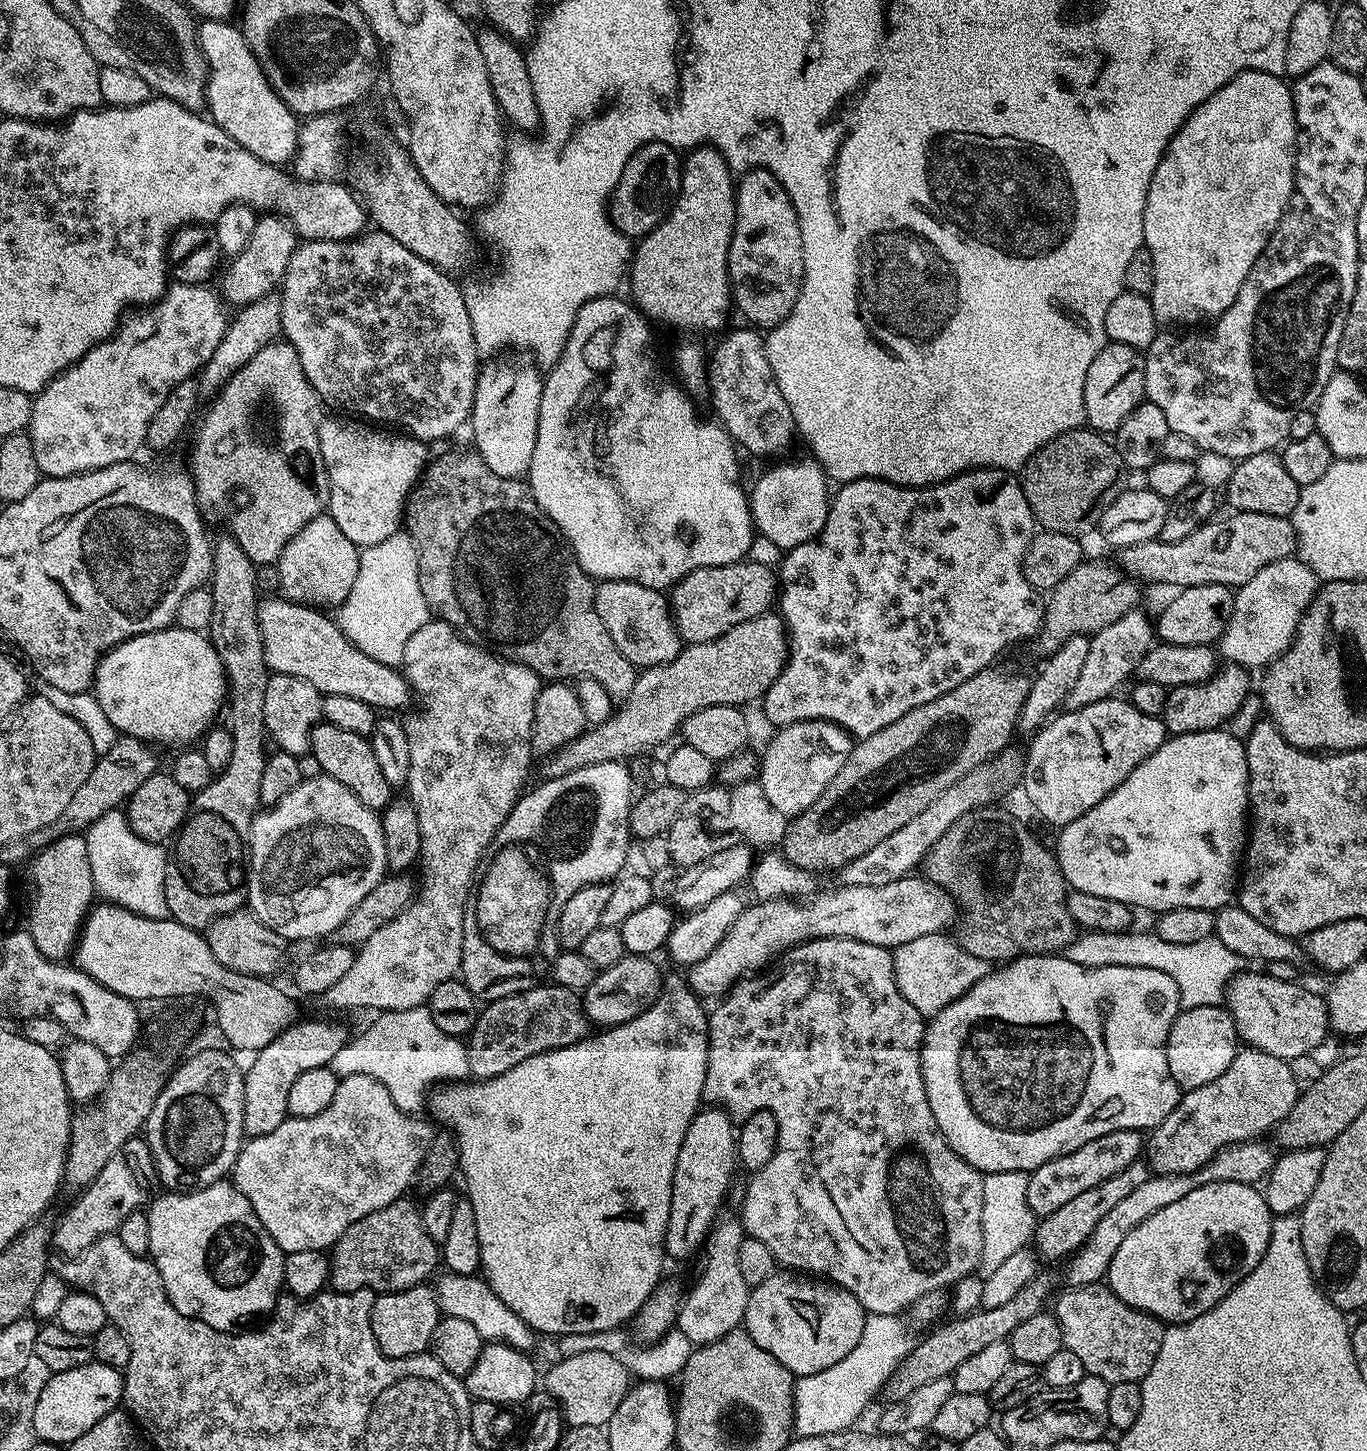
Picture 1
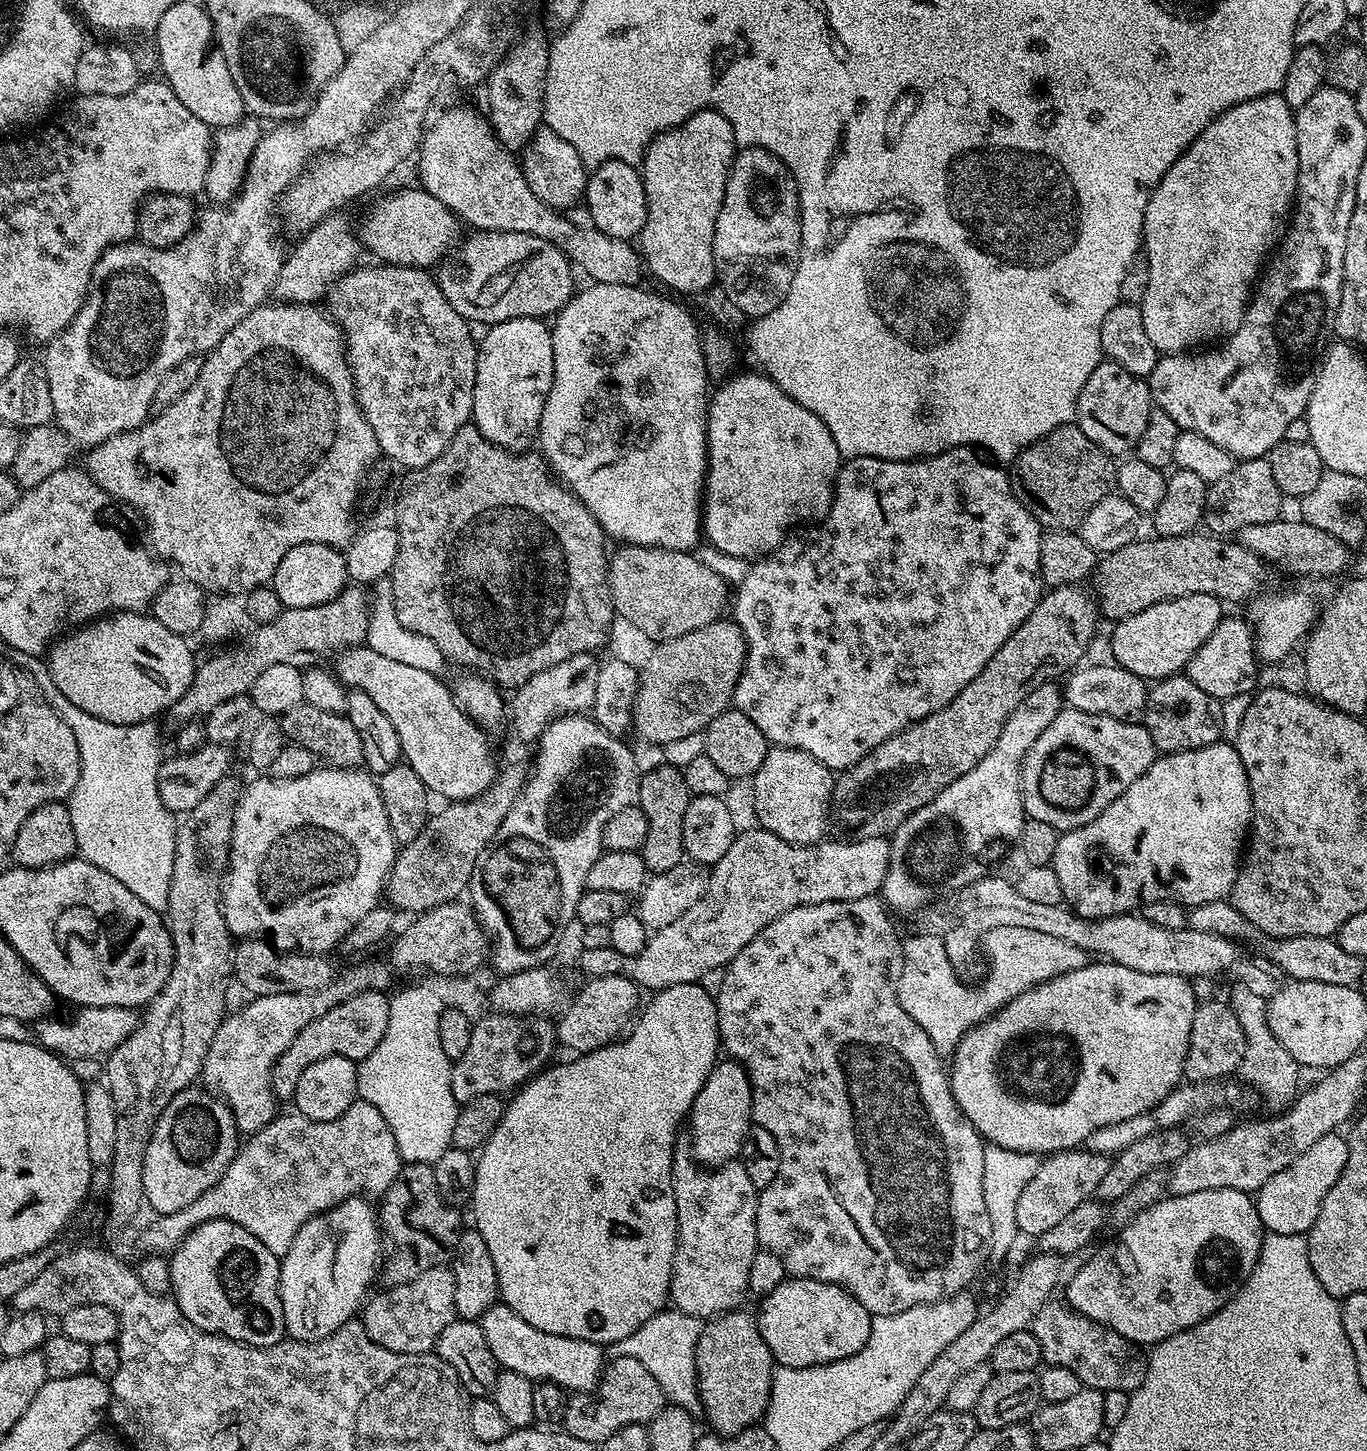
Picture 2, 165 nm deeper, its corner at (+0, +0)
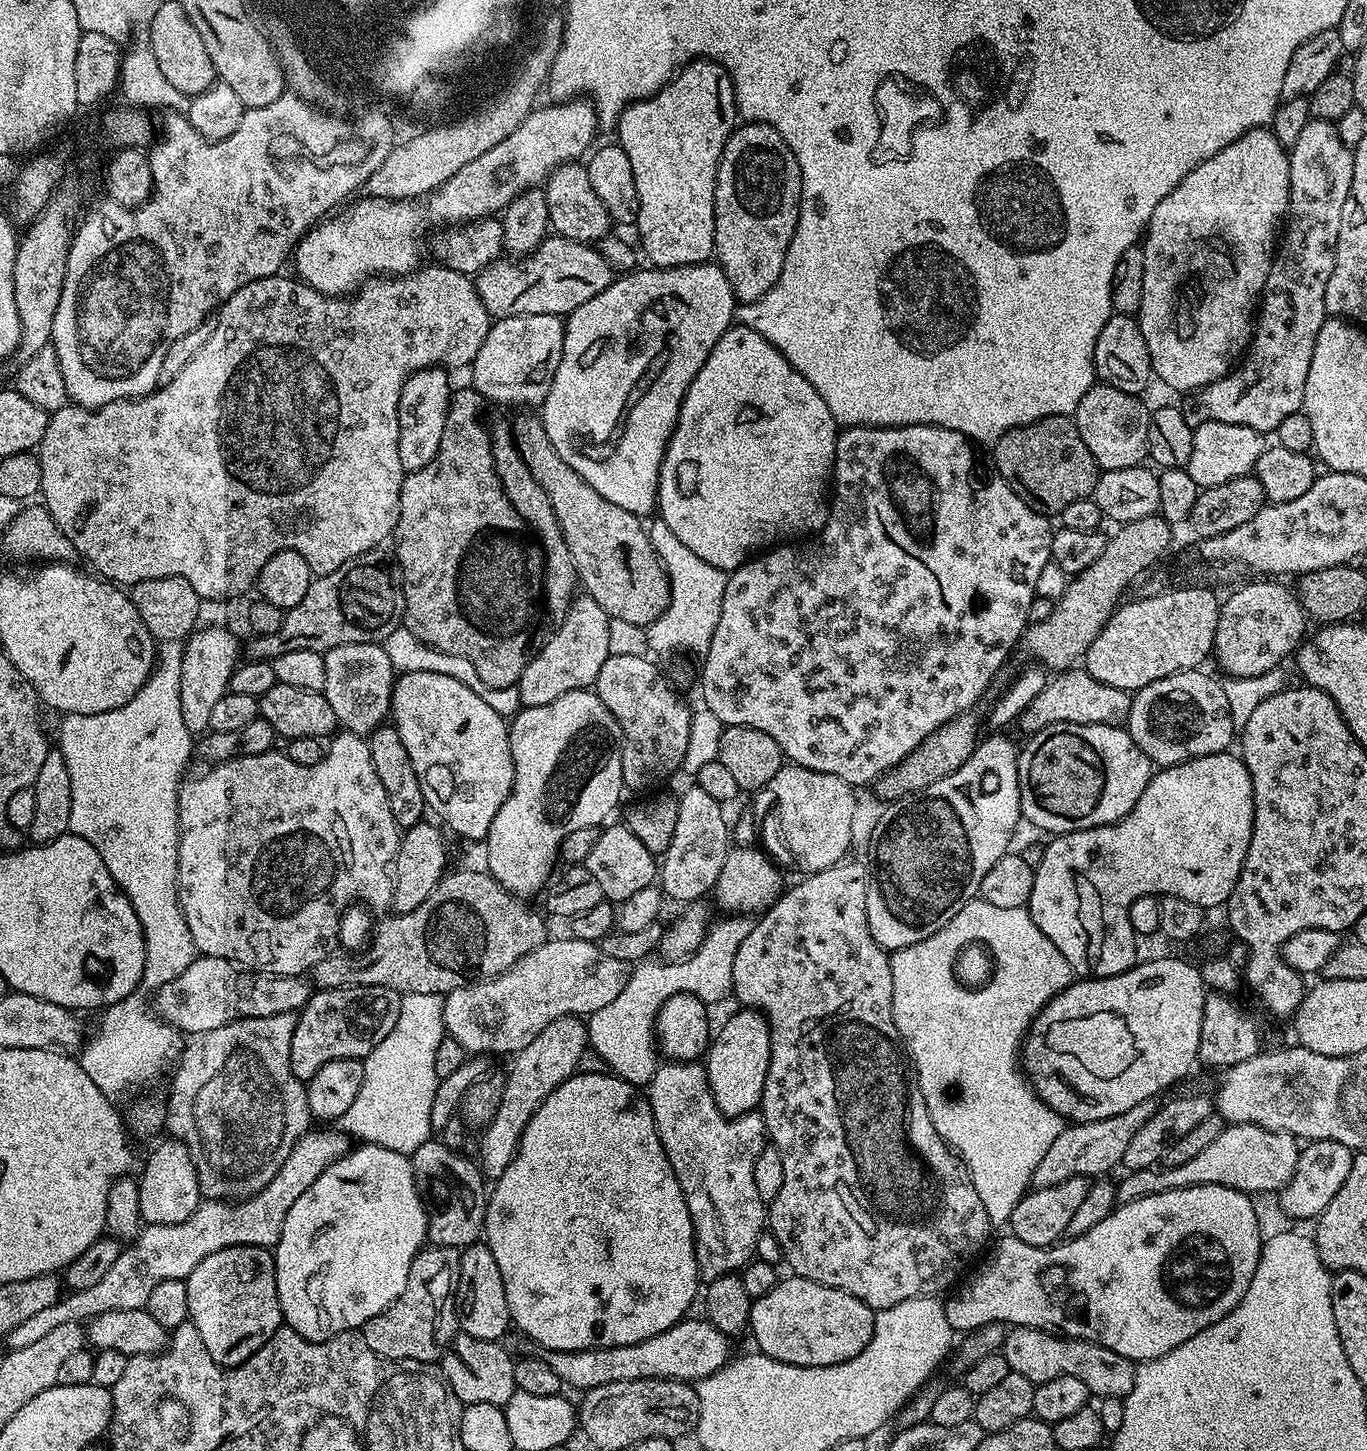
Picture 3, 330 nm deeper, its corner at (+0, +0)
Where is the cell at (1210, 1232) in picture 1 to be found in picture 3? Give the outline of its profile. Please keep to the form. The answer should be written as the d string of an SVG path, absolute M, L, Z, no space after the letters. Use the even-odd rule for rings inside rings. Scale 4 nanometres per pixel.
M1203 1184L1150 1194L1116 1206L1102 1222L1090 1226L1086 1234L1047 1248L1035 1248L1017 1236L1005 1234L996 1249L987 1253L988 1264L959 1285L957 1296L947 1297L944 1320L949 1325L945 1325L956 1334L974 1332L994 1323L1048 1329L1073 1340L1101 1344L1114 1350L1114 1354L1137 1362L1170 1354L1174 1346L1182 1346L1182 1342L1219 1324L1246 1294L1262 1247L1260 1220L1248 1200L1251 1199L1245 1193L1233 1188Z

